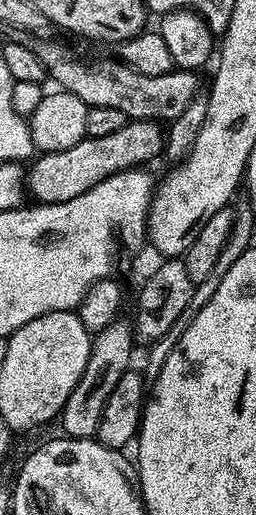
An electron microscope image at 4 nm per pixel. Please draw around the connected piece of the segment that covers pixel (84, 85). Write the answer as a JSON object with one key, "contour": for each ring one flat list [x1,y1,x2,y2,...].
{"contour":[[44,43,35,48,38,57,44,62,51,82,59,90,74,93,78,101,89,108,105,106,121,110,128,121,134,119,150,119,153,121,171,121,182,117,182,113,194,101,201,90,200,75,194,71,173,69,158,77,150,77,133,70,122,61,116,63,100,63,91,67,80,59,75,59,60,43]]}

